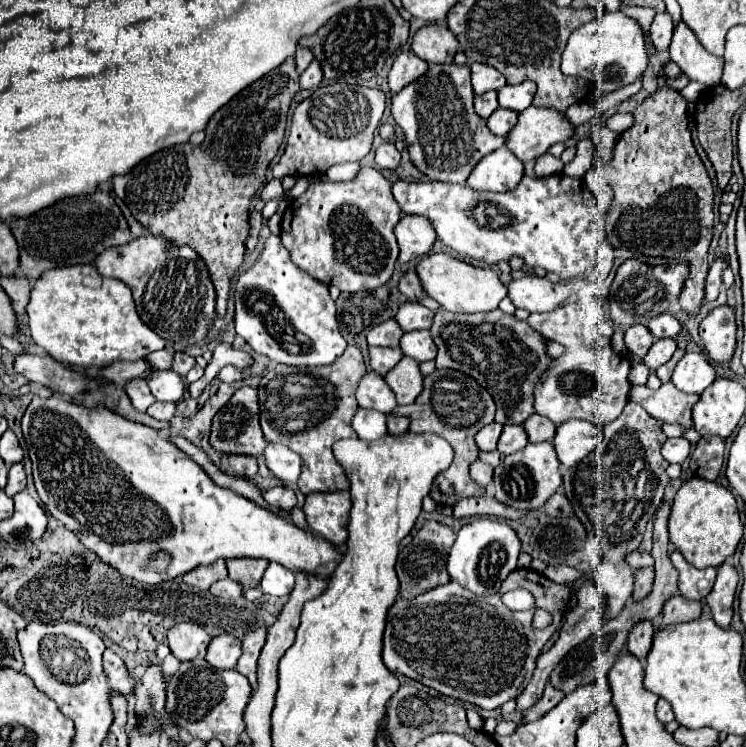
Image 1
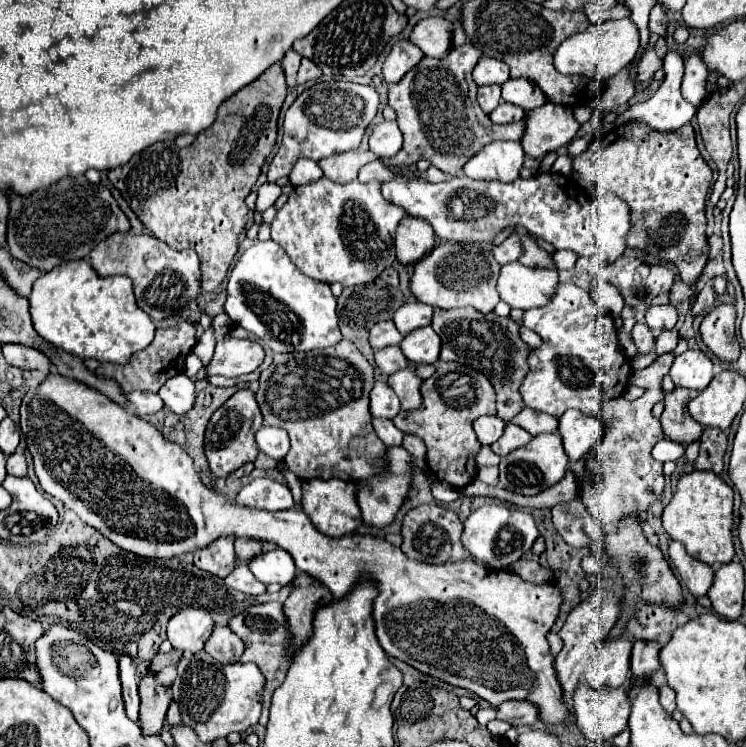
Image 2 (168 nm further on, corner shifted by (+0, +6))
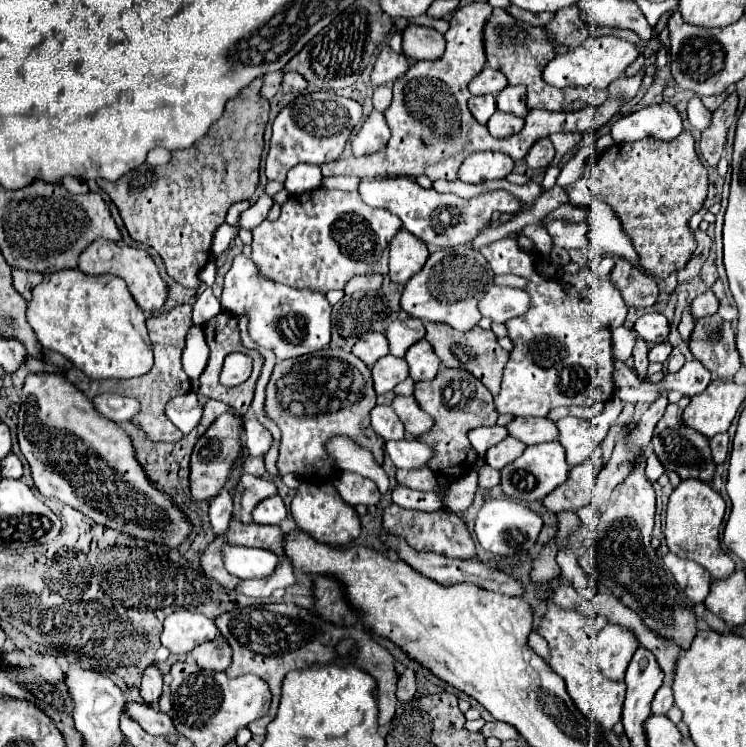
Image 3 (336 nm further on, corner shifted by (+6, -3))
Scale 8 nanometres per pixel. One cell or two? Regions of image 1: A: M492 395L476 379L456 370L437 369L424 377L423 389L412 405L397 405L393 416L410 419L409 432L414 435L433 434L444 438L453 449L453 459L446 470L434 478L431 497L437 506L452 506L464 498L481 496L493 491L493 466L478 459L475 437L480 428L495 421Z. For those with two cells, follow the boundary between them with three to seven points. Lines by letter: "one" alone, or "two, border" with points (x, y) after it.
A: two, border (477, 458), (470, 465), (470, 476), (487, 491)

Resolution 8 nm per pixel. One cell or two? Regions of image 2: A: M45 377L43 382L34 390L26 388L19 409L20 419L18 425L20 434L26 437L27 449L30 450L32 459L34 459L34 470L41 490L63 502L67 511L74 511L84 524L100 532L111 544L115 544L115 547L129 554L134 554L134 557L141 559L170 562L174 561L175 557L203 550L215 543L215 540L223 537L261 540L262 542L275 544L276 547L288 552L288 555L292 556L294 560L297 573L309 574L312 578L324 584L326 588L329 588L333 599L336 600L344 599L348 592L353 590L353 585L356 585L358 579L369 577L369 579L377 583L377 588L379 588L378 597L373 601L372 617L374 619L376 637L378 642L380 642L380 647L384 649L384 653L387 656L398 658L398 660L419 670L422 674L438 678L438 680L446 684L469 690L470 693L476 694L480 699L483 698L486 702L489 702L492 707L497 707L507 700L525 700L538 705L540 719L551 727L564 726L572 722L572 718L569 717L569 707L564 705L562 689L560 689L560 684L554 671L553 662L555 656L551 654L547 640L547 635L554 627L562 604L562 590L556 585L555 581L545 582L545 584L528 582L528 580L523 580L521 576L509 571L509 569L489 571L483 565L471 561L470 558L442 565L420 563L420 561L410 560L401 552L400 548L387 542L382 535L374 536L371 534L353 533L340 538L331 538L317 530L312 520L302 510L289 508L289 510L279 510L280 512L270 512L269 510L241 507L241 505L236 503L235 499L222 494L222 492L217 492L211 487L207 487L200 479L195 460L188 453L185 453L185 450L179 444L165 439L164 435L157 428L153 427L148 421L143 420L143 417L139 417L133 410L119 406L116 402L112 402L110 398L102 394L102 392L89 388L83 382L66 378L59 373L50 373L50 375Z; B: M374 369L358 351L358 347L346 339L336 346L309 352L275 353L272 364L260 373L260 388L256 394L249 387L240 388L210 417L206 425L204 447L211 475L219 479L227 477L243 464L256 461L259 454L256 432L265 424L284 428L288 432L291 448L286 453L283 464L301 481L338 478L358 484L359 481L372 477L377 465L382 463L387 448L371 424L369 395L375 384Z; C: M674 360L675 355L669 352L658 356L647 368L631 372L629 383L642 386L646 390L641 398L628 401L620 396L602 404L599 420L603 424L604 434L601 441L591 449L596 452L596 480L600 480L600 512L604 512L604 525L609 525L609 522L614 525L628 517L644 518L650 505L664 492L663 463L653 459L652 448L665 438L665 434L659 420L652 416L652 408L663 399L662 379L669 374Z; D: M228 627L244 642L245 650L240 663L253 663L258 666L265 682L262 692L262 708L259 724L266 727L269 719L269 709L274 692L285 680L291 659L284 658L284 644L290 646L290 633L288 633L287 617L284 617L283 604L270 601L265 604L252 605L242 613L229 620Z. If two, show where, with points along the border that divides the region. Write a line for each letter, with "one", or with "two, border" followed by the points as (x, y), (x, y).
A: one
B: two, border (255, 394), (254, 397), (264, 423)
C: one
D: one

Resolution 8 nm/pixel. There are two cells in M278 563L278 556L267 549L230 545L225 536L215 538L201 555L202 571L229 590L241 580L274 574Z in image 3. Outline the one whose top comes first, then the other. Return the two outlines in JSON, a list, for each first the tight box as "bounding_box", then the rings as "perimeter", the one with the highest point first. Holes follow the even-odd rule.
[{"bounding_box":[201,536,241,590],"perimeter":[[[218,536],[212,543],[210,543],[205,552],[201,555],[201,568],[207,576],[212,577],[215,581],[218,581],[220,585],[226,587],[229,590],[235,590],[241,579],[235,575],[230,575],[221,557],[221,547],[226,541],[225,536]]]},{"bounding_box":[221,541,279,580],"perimeter":[[[227,541],[221,547],[221,557],[226,571],[241,580],[270,576],[279,563],[278,556],[267,549],[230,545]]]}]

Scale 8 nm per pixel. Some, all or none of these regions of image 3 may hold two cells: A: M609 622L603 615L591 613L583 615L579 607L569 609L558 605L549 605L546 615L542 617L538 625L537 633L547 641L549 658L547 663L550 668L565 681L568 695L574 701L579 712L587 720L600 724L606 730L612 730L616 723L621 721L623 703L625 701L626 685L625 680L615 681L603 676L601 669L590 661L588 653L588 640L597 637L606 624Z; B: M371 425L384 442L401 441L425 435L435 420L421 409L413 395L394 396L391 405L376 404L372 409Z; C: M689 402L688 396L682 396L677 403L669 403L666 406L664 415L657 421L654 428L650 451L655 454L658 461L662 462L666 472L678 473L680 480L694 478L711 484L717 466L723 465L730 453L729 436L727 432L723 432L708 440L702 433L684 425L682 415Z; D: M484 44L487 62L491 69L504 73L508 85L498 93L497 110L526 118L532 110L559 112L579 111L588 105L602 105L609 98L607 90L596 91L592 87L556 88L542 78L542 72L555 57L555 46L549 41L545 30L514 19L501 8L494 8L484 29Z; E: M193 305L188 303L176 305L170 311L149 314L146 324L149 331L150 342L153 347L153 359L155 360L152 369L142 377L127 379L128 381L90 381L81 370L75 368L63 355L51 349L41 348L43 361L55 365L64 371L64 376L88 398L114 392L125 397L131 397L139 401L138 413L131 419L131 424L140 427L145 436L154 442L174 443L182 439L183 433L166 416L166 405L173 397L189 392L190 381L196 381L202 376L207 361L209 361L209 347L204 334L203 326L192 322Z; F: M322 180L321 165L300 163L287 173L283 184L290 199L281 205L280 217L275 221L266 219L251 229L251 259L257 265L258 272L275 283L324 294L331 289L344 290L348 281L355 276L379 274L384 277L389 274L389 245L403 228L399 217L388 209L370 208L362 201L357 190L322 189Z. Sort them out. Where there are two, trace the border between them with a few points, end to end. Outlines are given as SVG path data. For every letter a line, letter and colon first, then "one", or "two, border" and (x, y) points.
A: one
B: two, border (391, 405), (401, 421), (408, 436)
C: two, border (709, 440), (710, 451), (717, 465)
D: two, border (508, 84), (522, 84), (526, 88), (525, 104), (529, 111)
E: two, border (192, 323), (186, 333), (180, 356), (183, 370), (191, 380)
F: two, border (320, 188), (316, 187), (290, 196)

